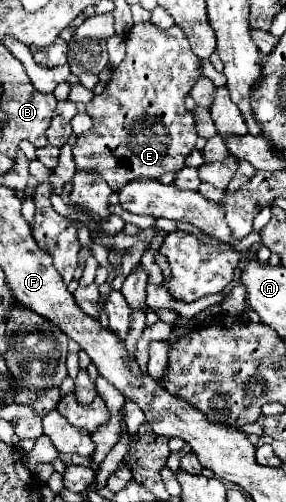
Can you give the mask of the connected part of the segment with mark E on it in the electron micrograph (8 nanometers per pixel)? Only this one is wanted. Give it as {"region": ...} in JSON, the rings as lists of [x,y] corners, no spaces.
{"region":[[[151,22],[135,24],[127,34],[125,60],[113,68],[105,90],[87,102],[87,114],[93,118],[93,128],[79,136],[73,146],[77,170],[93,172],[93,176],[103,178],[117,192],[135,178],[157,180],[167,172],[185,168],[185,158],[193,152],[197,142],[197,128],[193,114],[185,108],[183,100],[199,76],[199,62],[201,60],[189,48],[189,40],[185,40],[185,32],[181,32],[181,28],[171,26],[161,30]]]}

